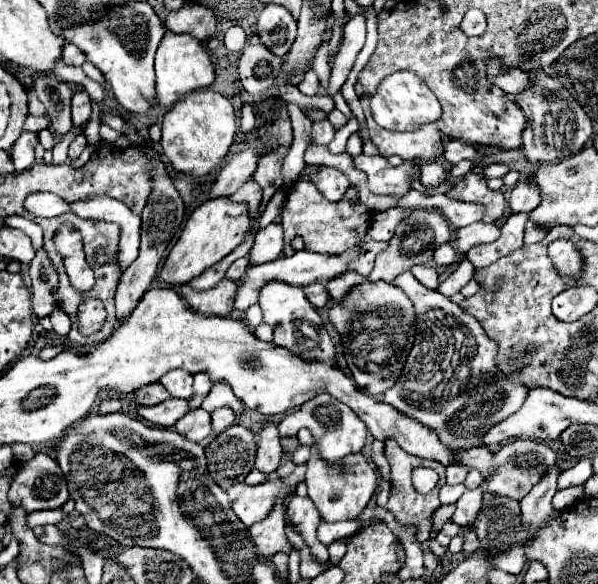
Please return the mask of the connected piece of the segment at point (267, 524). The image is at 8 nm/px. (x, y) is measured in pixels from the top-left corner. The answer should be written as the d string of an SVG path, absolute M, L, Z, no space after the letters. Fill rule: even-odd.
M276 503L272 507L272 513L264 521L258 521L250 527L250 537L252 537L254 545L258 547L260 557L270 557L278 551L290 553L292 545L286 539L286 529L284 529L282 521L284 521L284 517L280 513L280 503Z

